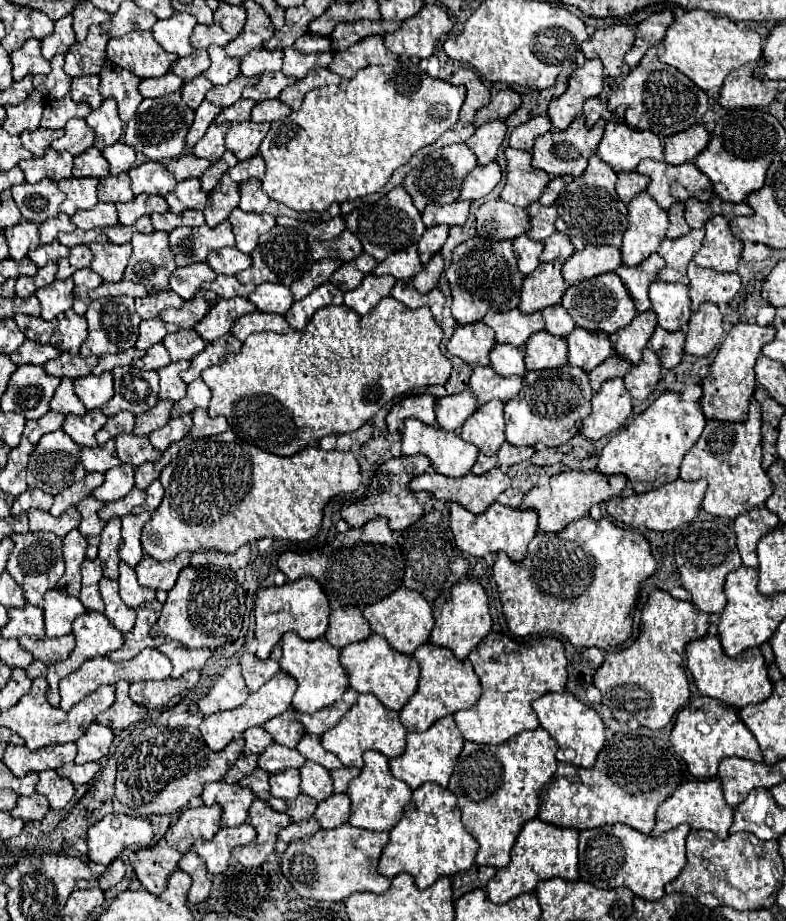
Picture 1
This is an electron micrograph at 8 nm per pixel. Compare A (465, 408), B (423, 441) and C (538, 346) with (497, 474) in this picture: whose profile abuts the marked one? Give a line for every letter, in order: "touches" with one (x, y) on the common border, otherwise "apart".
A: apart
B: touches (448, 476)
C: apart

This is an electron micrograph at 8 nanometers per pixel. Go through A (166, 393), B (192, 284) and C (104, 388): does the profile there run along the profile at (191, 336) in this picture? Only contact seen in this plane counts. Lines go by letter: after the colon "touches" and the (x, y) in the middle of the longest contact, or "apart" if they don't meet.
A: touches (181, 359)
B: apart
C: apart

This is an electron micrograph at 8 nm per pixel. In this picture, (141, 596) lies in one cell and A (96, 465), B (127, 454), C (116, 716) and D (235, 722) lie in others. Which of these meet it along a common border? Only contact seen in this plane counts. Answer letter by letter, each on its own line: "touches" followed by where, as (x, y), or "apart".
A: apart
B: apart
C: apart
D: apart

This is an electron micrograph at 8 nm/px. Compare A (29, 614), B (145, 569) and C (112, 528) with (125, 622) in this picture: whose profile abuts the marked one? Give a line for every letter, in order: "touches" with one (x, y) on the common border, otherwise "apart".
A: apart
B: apart
C: touches (110, 578)

